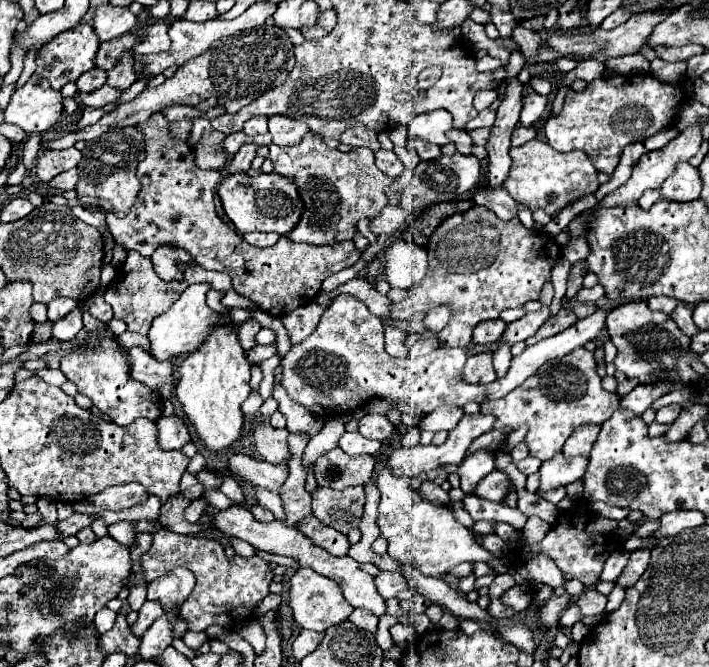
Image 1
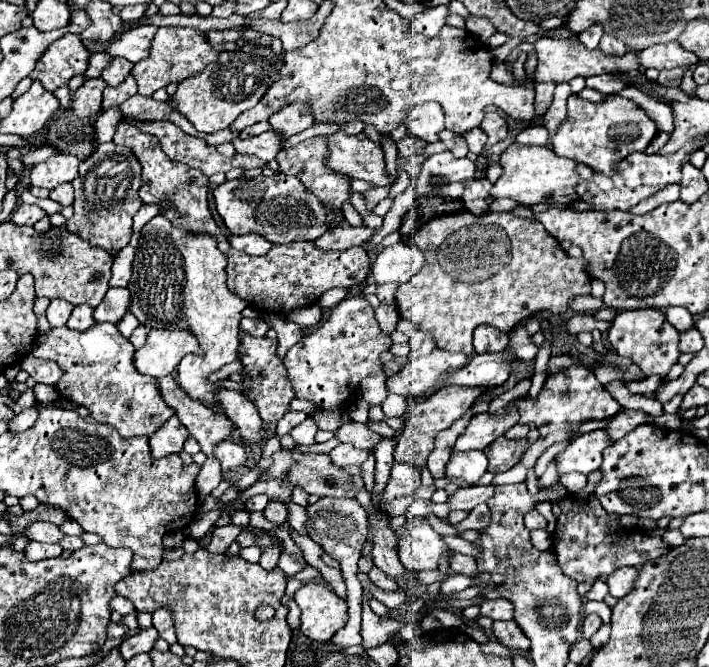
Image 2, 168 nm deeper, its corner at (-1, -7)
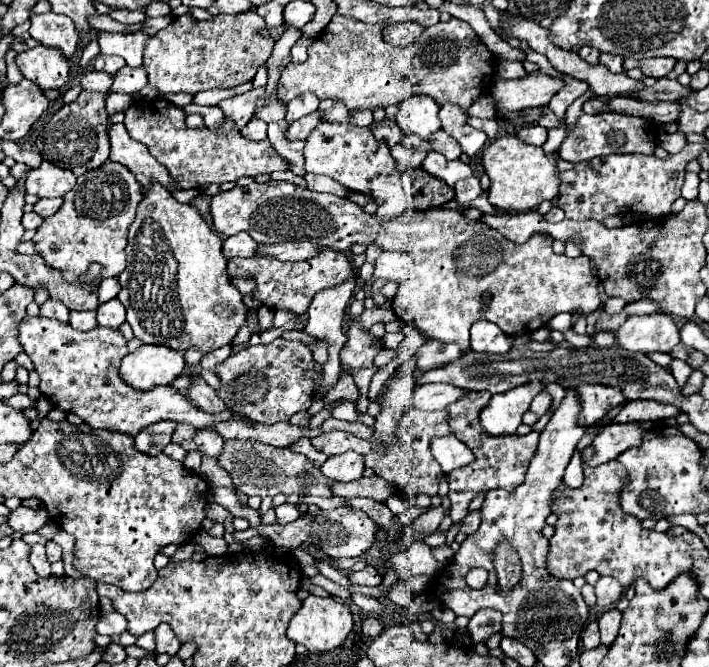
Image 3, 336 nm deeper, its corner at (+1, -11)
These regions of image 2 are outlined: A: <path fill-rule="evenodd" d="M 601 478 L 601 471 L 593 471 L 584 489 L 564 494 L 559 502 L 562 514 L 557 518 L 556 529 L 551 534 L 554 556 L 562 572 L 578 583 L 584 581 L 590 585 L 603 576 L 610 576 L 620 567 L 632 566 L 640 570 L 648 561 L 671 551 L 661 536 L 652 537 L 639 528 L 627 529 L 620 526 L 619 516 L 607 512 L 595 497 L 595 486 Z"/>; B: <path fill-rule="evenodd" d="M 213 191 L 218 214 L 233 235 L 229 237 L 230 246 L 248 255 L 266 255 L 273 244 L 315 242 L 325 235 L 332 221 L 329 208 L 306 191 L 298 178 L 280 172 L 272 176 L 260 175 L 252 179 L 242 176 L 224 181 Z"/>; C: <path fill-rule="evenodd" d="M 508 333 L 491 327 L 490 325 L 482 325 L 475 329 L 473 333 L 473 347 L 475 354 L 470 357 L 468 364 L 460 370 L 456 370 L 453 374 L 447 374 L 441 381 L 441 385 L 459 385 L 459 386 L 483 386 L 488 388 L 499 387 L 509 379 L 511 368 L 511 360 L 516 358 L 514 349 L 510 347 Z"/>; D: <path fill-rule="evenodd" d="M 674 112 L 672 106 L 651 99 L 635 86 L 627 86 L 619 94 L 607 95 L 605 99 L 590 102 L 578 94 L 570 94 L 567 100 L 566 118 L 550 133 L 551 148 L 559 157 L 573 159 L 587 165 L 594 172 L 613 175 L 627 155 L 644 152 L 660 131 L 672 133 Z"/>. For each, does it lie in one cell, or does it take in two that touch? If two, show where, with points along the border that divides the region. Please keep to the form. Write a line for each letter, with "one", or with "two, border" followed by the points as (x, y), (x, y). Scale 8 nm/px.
A: one
B: two, border (233, 236), (255, 232), (272, 244)
C: two, border (508, 345), (495, 352), (475, 354)
D: two, border (618, 94), (631, 98), (655, 124), (658, 131)

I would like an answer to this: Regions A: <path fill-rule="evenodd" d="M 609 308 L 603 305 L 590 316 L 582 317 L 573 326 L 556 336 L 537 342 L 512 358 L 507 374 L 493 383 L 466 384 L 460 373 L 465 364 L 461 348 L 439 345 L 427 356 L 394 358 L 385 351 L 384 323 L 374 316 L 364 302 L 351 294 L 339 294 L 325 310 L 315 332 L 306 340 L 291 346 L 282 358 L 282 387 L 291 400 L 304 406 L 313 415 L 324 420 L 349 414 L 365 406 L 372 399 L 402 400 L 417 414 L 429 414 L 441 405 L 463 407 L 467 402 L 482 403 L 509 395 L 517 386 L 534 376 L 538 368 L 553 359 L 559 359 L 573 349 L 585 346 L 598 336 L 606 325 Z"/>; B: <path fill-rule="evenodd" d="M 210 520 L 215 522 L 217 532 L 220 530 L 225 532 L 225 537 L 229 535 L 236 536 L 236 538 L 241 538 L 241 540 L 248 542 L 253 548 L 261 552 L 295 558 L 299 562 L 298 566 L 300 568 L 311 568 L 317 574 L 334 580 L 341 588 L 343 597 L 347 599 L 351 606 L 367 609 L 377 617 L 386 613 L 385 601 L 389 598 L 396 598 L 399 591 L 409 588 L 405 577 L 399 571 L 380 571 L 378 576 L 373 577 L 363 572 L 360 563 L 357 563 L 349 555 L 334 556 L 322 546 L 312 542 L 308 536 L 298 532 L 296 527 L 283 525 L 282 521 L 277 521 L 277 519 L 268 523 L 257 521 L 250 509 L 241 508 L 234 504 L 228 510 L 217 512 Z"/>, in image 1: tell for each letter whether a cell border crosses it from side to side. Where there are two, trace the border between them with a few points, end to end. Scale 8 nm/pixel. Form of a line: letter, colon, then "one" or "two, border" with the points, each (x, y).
A: one
B: two, border (374, 577), (373, 583), (376, 591), (386, 600)

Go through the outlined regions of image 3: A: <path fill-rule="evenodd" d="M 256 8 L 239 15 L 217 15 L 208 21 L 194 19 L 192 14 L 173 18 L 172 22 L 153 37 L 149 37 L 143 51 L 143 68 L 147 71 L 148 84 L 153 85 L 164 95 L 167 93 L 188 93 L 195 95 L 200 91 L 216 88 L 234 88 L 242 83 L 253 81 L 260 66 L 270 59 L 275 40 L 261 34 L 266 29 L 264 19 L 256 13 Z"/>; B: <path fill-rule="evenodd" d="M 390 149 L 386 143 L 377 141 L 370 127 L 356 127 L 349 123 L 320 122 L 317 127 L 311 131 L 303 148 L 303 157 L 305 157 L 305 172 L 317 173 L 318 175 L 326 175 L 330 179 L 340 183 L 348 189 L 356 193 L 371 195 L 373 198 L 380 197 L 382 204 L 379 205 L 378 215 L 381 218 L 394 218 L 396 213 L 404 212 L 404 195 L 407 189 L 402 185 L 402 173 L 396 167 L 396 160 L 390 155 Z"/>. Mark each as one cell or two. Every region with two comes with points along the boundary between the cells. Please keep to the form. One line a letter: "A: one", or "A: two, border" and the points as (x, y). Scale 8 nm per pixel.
A: one
B: one

